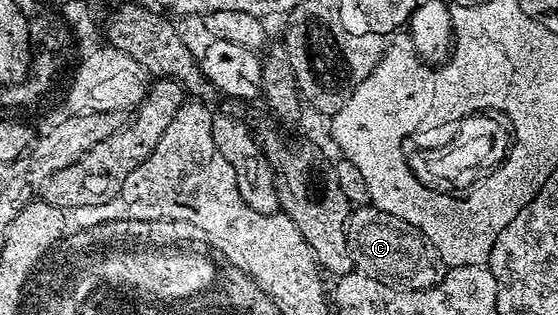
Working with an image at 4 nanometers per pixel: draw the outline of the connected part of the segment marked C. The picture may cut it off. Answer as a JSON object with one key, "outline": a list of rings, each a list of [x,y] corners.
{"outline":[[[359,206],[352,211],[347,220],[347,250],[351,254],[352,265],[358,271],[369,278],[377,278],[377,282],[382,284],[412,292],[437,286],[448,270],[441,254],[437,254],[437,246],[433,246],[421,230],[374,206]]]}

